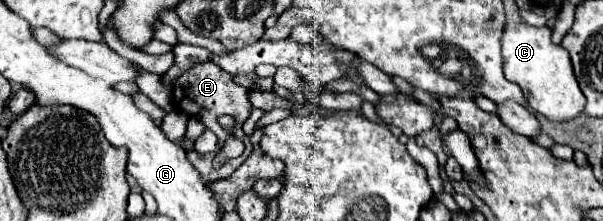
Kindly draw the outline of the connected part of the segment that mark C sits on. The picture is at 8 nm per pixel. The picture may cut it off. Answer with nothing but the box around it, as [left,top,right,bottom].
[502,23,586,123]

